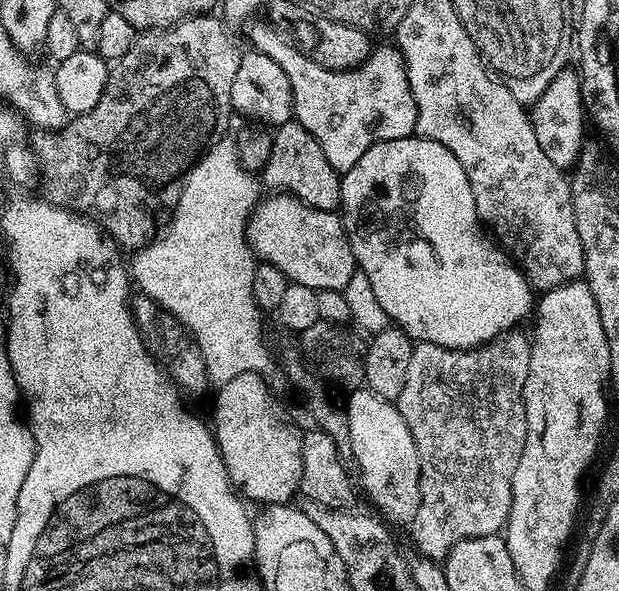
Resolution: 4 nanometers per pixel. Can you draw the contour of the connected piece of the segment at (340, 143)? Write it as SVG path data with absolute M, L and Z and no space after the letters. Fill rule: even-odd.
M255 23L247 28L251 50L266 53L270 61L278 61L282 73L290 80L295 122L314 133L314 139L322 145L322 153L326 153L335 171L349 171L370 145L407 139L415 132L414 97L410 93L404 59L395 45L377 46L366 62L349 71L331 71L303 55L295 42L288 40L287 43L271 23Z

